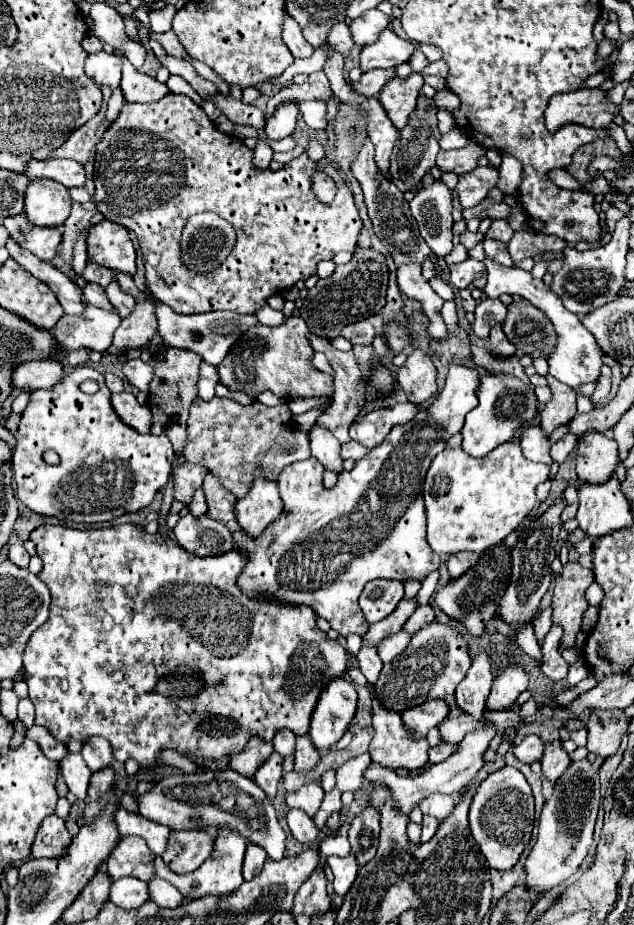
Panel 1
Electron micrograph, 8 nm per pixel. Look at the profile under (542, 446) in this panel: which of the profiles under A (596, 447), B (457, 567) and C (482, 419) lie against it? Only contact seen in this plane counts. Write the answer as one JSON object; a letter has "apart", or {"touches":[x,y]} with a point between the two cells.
{"A":"apart","B":"apart","C":{"touches":[524,427]}}

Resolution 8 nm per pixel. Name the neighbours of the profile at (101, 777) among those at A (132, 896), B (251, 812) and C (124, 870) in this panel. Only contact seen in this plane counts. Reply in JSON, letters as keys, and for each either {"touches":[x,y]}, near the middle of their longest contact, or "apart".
{"A":"apart","B":"apart","C":"apart"}

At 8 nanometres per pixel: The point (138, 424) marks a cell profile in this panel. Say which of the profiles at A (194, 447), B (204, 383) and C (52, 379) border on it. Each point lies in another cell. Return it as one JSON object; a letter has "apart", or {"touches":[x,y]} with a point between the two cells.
{"A":"apart","B":"apart","C":"apart"}

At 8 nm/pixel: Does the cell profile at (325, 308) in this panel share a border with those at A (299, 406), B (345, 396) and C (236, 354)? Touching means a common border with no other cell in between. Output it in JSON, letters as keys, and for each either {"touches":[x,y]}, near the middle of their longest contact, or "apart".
{"A":"apart","B":{"touches":[320,336]},"C":{"touches":[306,324]}}

